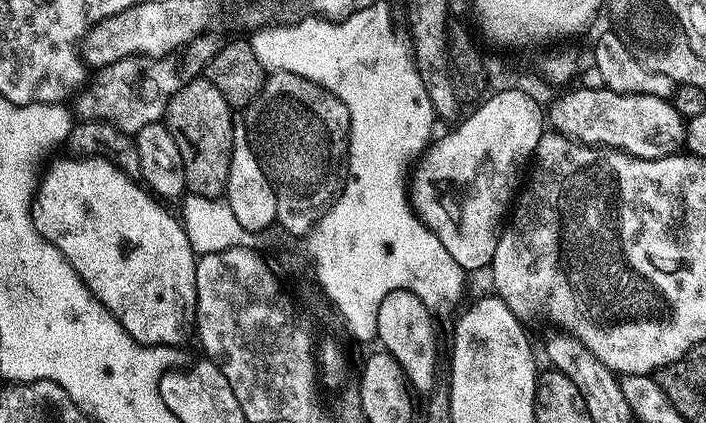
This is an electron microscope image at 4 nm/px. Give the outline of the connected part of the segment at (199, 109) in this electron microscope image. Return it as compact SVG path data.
M206 78L191 80L180 87L174 98L170 98L163 123L167 124L174 143L178 145L178 154L182 154L184 182L189 193L205 198L225 195L230 169L233 113L232 105L222 98L222 94L218 94L218 86Z

